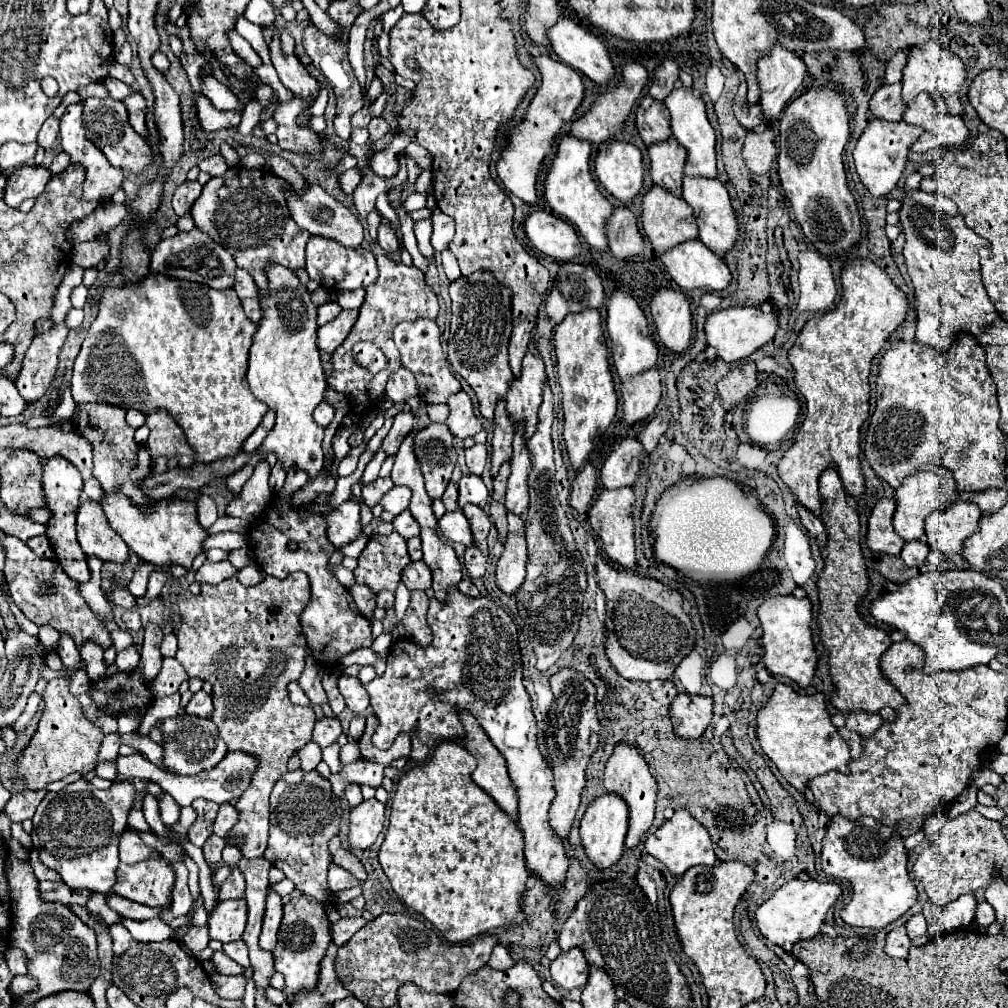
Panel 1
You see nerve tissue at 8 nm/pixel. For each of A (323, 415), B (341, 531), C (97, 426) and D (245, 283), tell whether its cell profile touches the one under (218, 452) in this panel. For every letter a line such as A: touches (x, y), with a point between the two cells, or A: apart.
A: apart
B: apart
C: touches (105, 402)
D: touches (236, 294)

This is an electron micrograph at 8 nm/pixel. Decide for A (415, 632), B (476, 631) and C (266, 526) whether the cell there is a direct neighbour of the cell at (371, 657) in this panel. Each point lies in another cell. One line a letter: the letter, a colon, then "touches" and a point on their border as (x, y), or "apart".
A: apart
B: touches (384, 668)
C: touches (353, 651)

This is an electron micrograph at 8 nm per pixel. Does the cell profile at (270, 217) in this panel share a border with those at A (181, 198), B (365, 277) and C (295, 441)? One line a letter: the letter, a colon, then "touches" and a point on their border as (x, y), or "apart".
A: touches (196, 199)
B: touches (305, 251)
C: touches (268, 276)

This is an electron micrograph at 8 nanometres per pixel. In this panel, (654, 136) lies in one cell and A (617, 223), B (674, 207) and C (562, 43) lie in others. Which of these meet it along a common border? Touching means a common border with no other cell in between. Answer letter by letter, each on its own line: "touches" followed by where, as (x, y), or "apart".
A: apart
B: apart
C: apart

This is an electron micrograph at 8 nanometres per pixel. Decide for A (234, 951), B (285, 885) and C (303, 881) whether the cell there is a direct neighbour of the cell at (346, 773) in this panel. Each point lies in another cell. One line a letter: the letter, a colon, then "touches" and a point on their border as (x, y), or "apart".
A: apart
B: apart
C: touches (332, 790)

